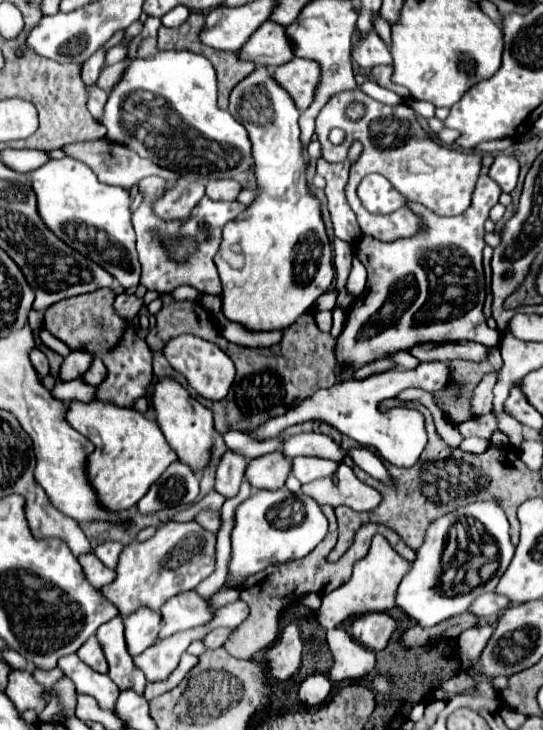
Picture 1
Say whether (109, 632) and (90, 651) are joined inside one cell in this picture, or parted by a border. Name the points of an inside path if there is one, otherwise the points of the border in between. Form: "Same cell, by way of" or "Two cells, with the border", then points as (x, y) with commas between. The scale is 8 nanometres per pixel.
Two cells, with the border (95, 636), (98, 640), (98, 643), (100, 644), (100, 647), (102, 648), (102, 651), (104, 652), (108, 664), (107, 674)

